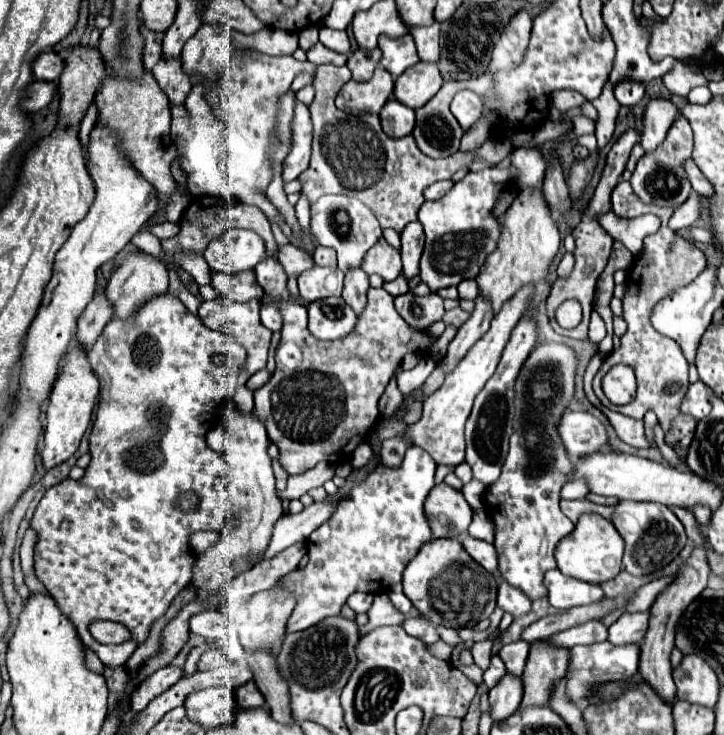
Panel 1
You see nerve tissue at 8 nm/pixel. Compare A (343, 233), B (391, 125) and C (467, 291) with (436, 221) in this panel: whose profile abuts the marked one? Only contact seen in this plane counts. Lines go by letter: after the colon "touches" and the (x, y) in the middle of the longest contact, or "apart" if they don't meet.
A: apart
B: apart
C: touches (465, 279)

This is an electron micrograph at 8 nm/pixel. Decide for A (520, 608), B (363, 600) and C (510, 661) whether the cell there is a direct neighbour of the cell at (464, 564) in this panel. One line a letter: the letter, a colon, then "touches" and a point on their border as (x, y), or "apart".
A: touches (497, 592)
B: apart
C: apart

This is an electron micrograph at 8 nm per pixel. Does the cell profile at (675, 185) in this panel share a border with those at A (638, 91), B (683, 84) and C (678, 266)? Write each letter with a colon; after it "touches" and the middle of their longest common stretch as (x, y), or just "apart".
A: apart
B: apart
C: touches (647, 203)

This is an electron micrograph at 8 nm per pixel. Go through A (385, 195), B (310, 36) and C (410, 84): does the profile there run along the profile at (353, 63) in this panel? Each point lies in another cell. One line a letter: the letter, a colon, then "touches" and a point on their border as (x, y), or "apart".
A: touches (349, 70)
B: apart
C: apart

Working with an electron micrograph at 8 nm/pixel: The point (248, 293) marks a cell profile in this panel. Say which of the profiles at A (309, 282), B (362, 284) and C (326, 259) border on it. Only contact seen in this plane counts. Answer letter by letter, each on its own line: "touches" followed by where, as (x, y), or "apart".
A: apart
B: apart
C: apart

